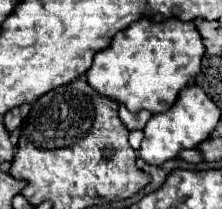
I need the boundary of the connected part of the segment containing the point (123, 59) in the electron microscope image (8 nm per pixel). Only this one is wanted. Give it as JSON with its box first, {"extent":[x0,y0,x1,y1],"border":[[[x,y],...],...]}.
{"extent":[86,16,204,114],"border":[[[144,16],[144,18],[136,20],[134,24],[130,24],[124,32],[118,32],[118,36],[114,36],[112,44],[94,56],[94,64],[92,64],[90,72],[86,72],[86,78],[90,74],[88,82],[92,88],[102,92],[102,96],[110,96],[110,98],[122,102],[126,108],[130,108],[130,112],[148,110],[152,114],[158,114],[158,112],[170,110],[174,106],[180,90],[194,82],[196,74],[200,72],[202,54],[204,54],[202,36],[192,22],[182,22],[174,16],[168,20],[156,22],[148,16]]]}

